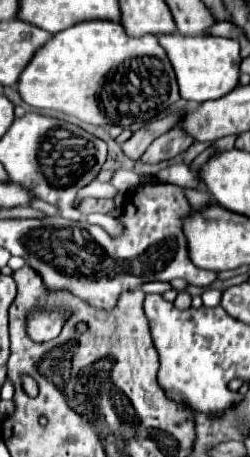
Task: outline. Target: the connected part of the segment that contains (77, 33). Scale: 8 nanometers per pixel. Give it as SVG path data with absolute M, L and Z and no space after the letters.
M89 20L53 34L23 68L17 84L23 102L57 110L95 126L147 122L179 100L175 72L153 34L129 38L119 22Z

